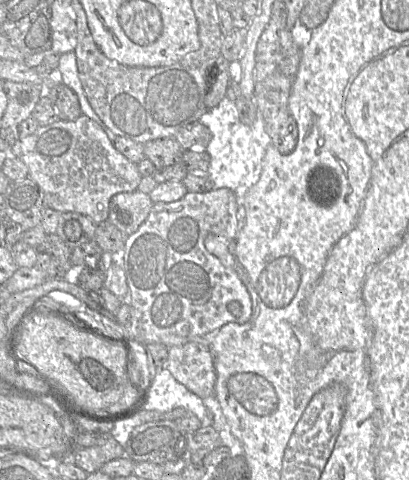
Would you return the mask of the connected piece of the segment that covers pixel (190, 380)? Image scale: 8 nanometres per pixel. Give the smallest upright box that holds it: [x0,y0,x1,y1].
[166,340,216,397]

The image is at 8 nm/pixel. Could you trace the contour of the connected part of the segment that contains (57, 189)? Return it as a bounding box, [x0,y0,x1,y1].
[10,114,142,224]

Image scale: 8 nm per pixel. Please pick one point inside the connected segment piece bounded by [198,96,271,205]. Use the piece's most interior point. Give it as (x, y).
(236, 151)

